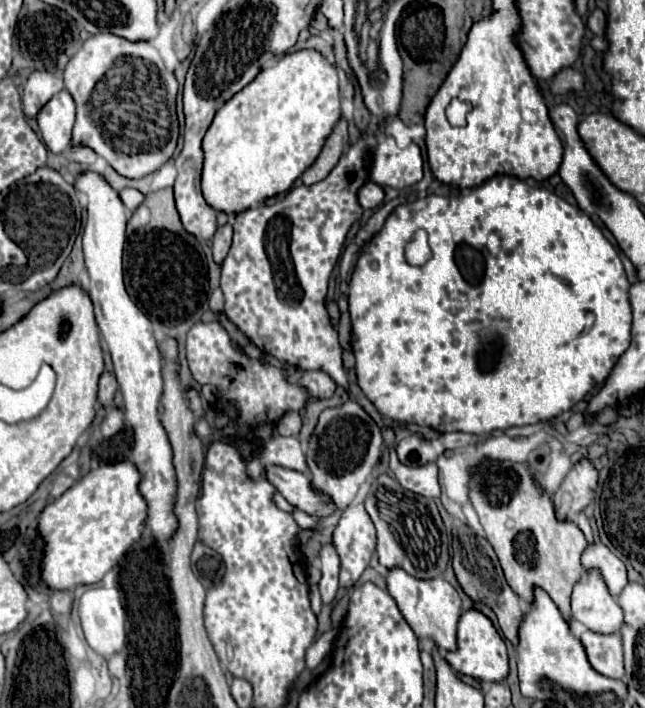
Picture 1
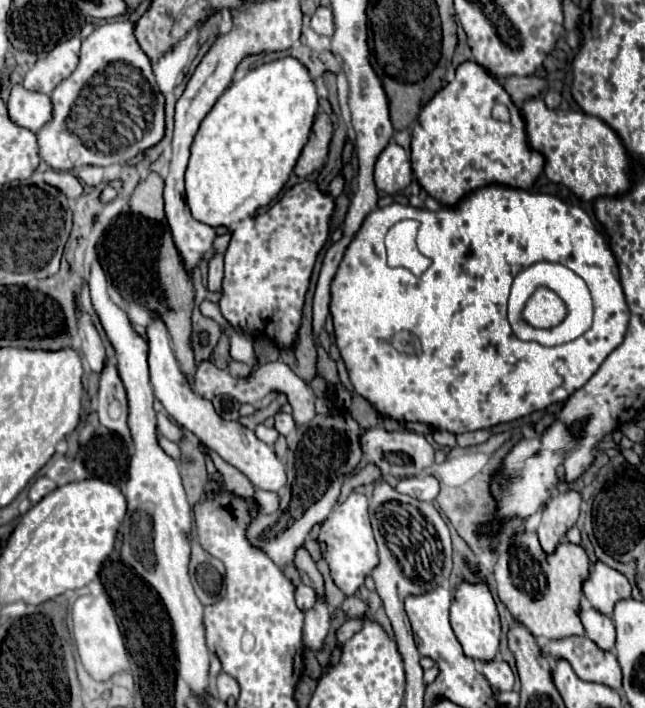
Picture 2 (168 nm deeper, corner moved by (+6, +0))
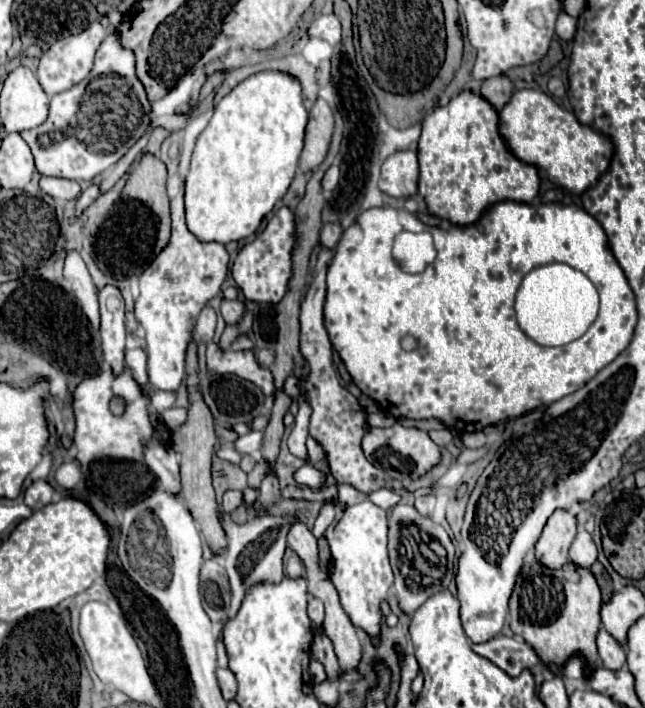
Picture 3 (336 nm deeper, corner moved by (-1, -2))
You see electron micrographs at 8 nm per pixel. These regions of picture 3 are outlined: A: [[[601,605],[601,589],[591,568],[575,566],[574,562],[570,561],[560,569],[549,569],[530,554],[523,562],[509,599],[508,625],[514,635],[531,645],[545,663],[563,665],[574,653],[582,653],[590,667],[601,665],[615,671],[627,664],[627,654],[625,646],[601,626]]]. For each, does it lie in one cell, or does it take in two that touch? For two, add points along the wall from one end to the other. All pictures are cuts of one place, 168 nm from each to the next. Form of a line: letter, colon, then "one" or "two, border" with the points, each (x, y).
A: two, border (601, 626), (596, 634), (598, 664)

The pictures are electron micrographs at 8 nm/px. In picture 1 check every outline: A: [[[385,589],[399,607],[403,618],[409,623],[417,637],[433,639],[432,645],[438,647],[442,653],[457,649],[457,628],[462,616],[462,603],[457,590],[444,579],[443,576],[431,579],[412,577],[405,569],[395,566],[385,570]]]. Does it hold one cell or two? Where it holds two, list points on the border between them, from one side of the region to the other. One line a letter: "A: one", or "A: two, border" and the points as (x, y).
A: one

